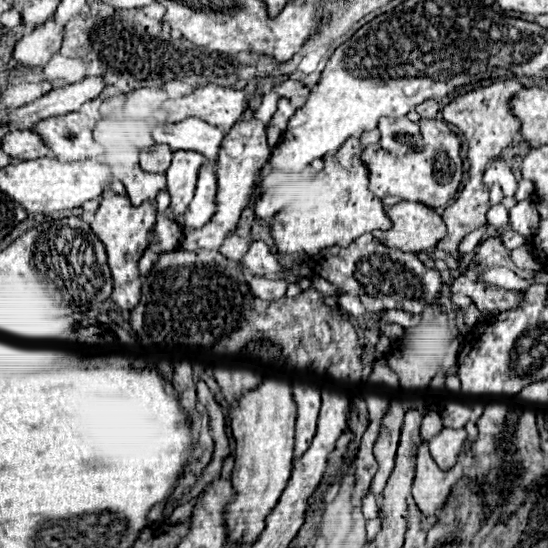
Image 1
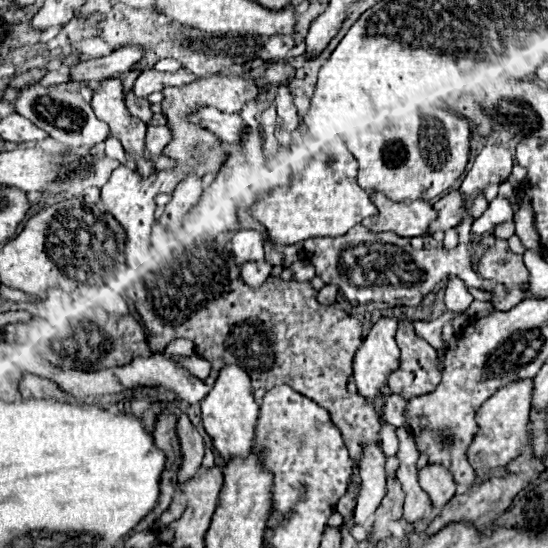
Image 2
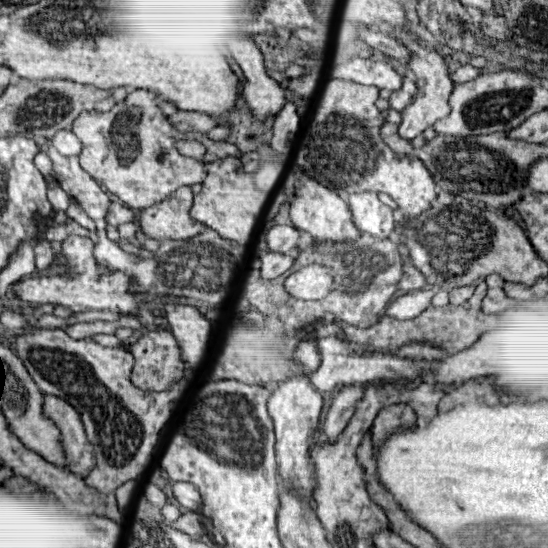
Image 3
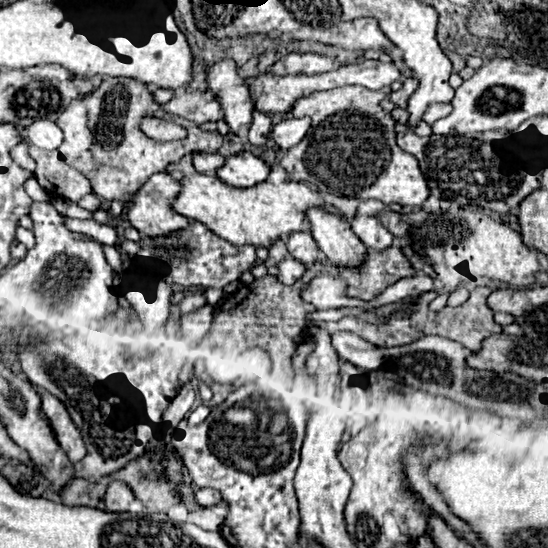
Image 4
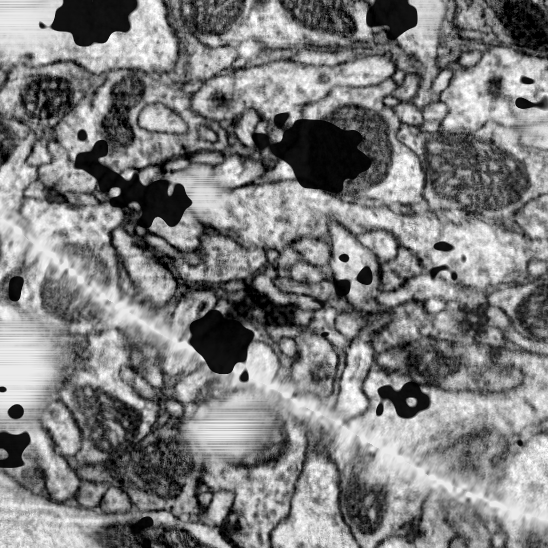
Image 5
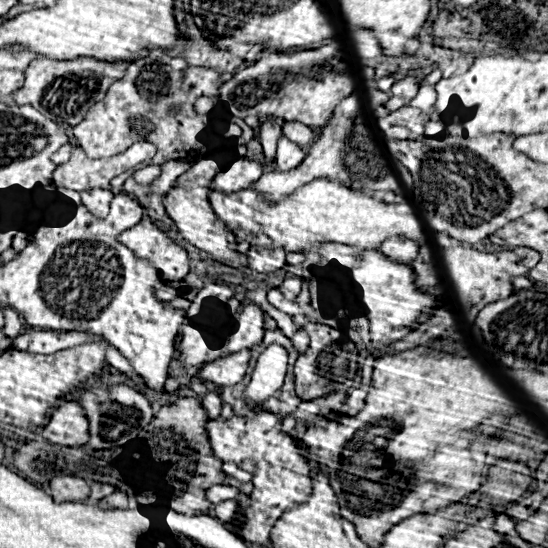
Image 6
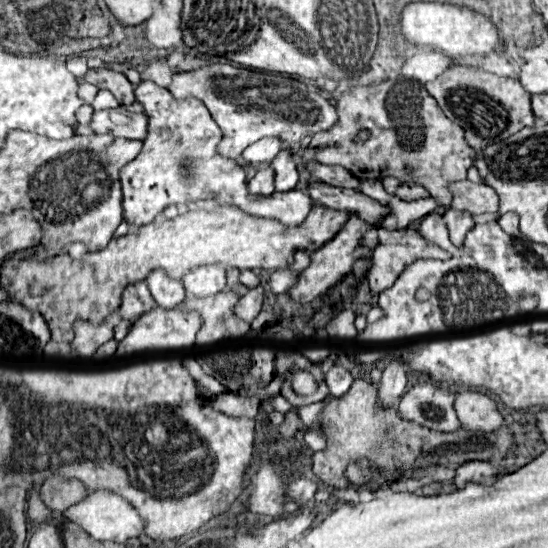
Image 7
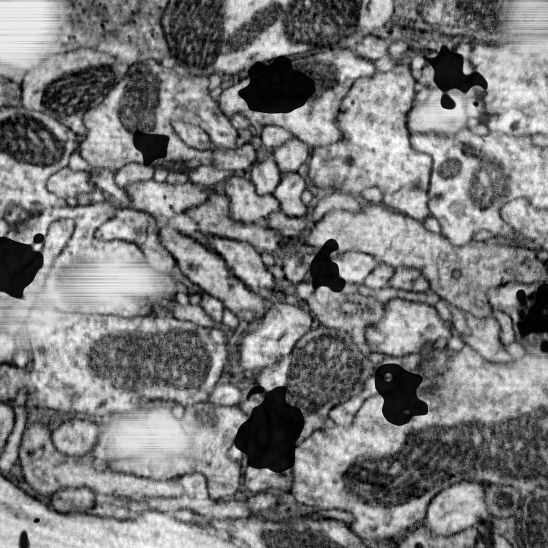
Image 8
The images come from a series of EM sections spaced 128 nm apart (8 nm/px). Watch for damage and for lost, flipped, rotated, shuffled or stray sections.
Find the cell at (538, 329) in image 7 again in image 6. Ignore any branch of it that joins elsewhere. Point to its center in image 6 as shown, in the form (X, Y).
(11, 331)

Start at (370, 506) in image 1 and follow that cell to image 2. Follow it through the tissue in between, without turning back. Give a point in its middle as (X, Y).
(372, 461)

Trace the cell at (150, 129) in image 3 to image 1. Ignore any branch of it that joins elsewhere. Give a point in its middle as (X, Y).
(429, 177)

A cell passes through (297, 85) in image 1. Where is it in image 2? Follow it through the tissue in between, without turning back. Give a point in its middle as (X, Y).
(275, 75)

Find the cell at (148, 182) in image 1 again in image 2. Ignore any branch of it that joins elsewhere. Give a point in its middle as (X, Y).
(107, 103)

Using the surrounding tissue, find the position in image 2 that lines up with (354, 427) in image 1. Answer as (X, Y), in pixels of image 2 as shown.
(346, 457)

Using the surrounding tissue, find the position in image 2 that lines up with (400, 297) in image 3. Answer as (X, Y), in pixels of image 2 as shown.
(128, 304)

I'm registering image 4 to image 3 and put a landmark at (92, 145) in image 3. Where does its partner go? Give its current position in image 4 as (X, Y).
(71, 138)

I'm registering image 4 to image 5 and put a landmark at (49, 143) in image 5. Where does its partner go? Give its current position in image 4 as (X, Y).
(46, 144)

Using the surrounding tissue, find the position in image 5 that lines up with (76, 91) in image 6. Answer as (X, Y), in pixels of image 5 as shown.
(61, 94)

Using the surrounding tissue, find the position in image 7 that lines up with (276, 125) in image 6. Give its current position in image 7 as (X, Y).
(284, 143)

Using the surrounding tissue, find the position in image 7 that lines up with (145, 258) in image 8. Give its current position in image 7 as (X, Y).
(402, 272)

